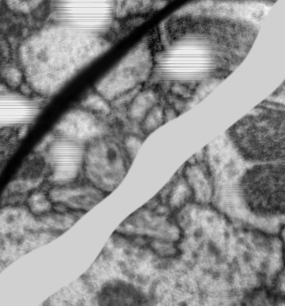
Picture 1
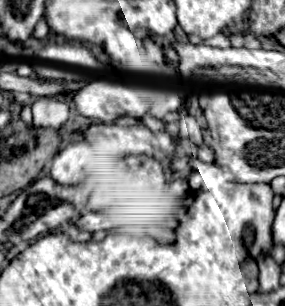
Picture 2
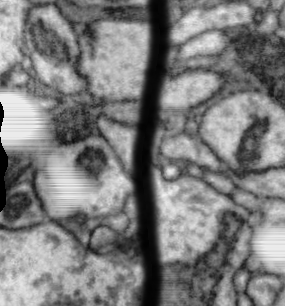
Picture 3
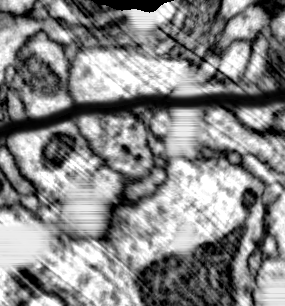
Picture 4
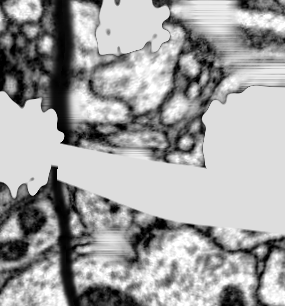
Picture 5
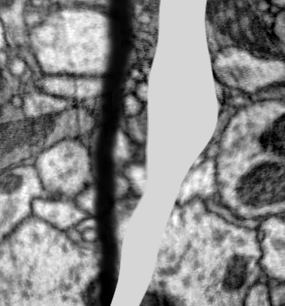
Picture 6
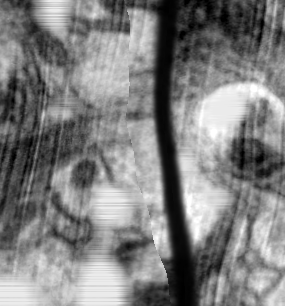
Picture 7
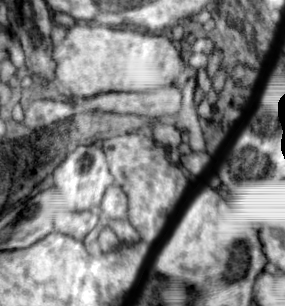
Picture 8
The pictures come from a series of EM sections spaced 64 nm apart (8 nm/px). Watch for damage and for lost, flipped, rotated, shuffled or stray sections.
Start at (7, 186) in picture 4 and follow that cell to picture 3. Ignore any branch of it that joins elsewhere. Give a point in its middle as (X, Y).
(17, 209)

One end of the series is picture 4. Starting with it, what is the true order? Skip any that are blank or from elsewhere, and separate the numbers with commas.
4, 3, 7, 8, 6, 5, 2, 1

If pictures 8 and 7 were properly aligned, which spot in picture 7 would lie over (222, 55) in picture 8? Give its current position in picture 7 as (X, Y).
(182, 33)

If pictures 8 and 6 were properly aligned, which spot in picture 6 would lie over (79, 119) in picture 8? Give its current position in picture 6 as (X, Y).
(68, 107)

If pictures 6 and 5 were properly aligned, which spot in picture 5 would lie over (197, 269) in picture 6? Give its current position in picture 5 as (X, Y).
(186, 285)

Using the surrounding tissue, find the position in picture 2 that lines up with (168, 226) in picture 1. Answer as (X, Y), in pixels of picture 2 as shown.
(175, 220)

